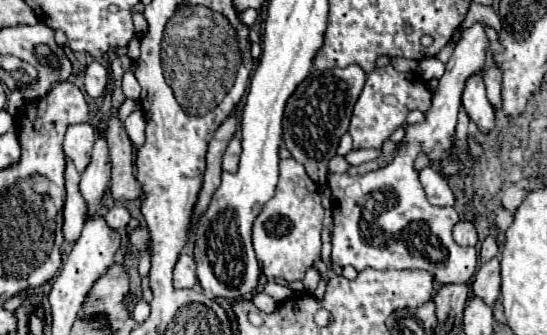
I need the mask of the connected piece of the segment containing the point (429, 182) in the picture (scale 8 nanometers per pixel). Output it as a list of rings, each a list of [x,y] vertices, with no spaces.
[[[434,166],[422,168],[420,184],[422,184],[430,204],[434,204],[434,206],[452,206],[454,204],[454,194],[452,194],[446,178]]]

